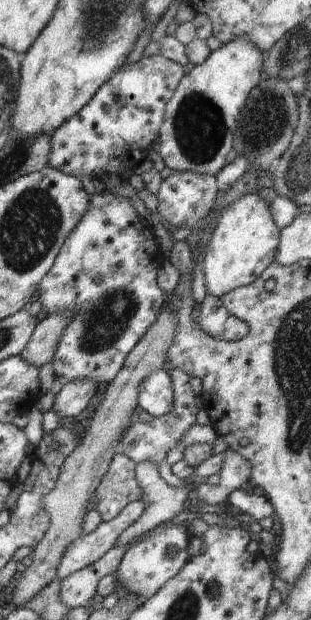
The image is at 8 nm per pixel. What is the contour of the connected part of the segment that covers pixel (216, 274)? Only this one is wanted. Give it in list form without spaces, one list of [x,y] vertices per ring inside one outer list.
[[[245,193],[223,209],[205,250],[203,263],[206,291],[221,298],[225,293],[254,283],[274,262],[280,228],[273,222],[271,209],[258,193]]]

